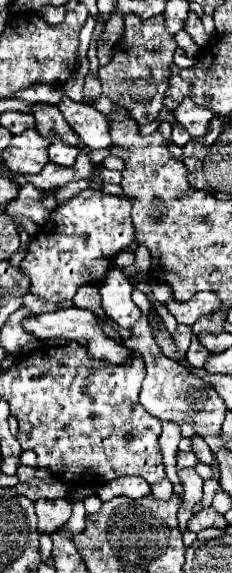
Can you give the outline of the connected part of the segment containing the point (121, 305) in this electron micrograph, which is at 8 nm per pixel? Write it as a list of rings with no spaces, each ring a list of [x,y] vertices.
[[[113,268],[111,274],[99,284],[99,294],[103,300],[103,308],[107,316],[113,316],[113,320],[121,328],[133,328],[137,318],[141,316],[141,310],[131,300],[131,282],[129,278],[119,270]]]

